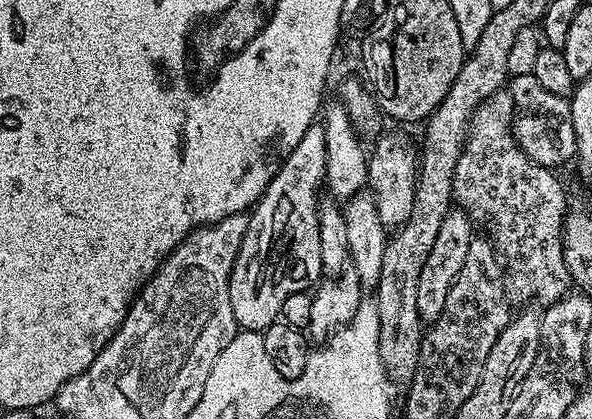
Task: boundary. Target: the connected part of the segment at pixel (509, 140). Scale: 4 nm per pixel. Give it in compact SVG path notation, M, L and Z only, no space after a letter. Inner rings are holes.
M501 89L492 94L484 104L482 104L477 111L472 115L472 122L470 124L470 130L468 132L468 142L464 145L464 150L461 151L458 165L456 166L455 179L452 182L453 198L459 205L461 210L465 210L470 219L479 221L483 219L484 222L494 225L490 237L493 241L493 246L497 250L497 254L500 255L501 260L505 264L505 272L507 277L505 278L505 291L509 298L516 304L526 303L534 299L542 301L541 304L547 305L549 303L555 303L559 299L563 299L572 287L572 277L569 274L568 267L566 267L566 261L564 261L563 255L563 243L562 232L564 229L564 221L568 213L566 209L566 193L563 185L553 170L547 167L540 166L532 159L526 157L525 151L516 142L516 138L513 136L512 131L512 92L508 89Z

